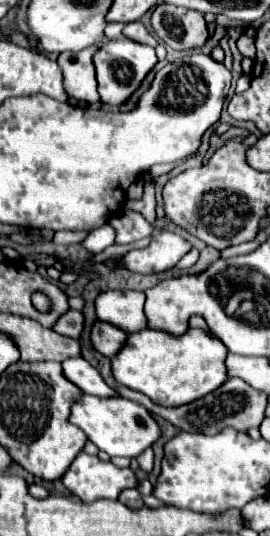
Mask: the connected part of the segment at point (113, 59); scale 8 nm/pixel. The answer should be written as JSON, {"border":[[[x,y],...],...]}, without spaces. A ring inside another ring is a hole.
{"border":[[[121,36],[115,40],[107,40],[107,44],[101,46],[99,52],[95,52],[93,62],[97,68],[97,82],[101,84],[99,86],[101,102],[121,106],[135,92],[135,88],[141,84],[147,72],[157,64],[157,56],[155,56],[155,48]]]}

